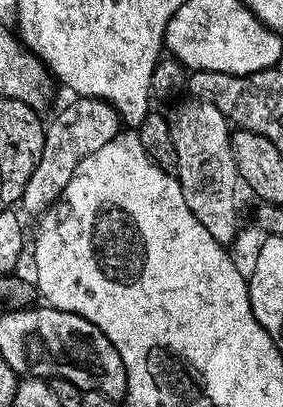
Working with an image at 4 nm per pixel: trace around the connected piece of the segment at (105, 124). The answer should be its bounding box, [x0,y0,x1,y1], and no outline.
[19,97,123,216]

